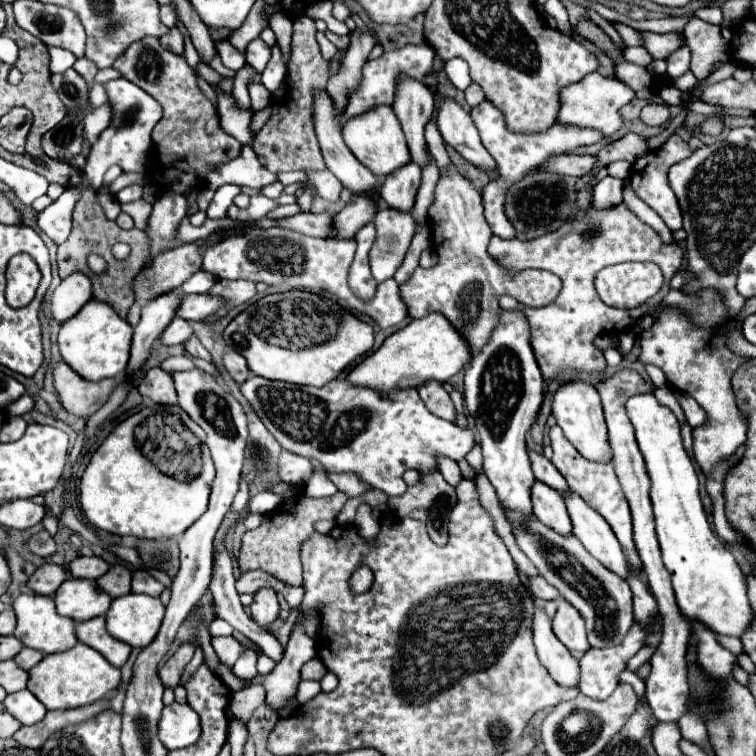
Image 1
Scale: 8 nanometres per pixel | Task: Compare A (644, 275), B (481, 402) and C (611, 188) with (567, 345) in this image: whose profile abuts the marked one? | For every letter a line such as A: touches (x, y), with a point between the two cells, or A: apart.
A: touches (623, 262)
B: touches (529, 339)
C: touches (604, 207)

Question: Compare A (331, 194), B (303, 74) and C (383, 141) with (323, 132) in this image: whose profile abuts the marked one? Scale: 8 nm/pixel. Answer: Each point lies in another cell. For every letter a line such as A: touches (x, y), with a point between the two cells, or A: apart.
A: touches (334, 176)
B: touches (314, 129)
C: touches (354, 154)

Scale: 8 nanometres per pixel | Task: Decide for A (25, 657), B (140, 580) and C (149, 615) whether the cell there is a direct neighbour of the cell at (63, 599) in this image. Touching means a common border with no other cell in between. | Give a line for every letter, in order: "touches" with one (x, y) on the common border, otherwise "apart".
A: apart
B: apart
C: touches (108, 607)

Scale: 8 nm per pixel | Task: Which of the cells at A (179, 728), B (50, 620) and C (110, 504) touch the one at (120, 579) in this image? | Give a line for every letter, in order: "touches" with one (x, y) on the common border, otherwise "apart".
A: apart
B: apart
C: apart

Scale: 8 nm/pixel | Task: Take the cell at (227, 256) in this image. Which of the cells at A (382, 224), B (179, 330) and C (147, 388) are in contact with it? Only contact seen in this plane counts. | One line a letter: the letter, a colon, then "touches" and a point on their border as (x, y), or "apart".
A: touches (386, 279)
B: apart
C: apart

